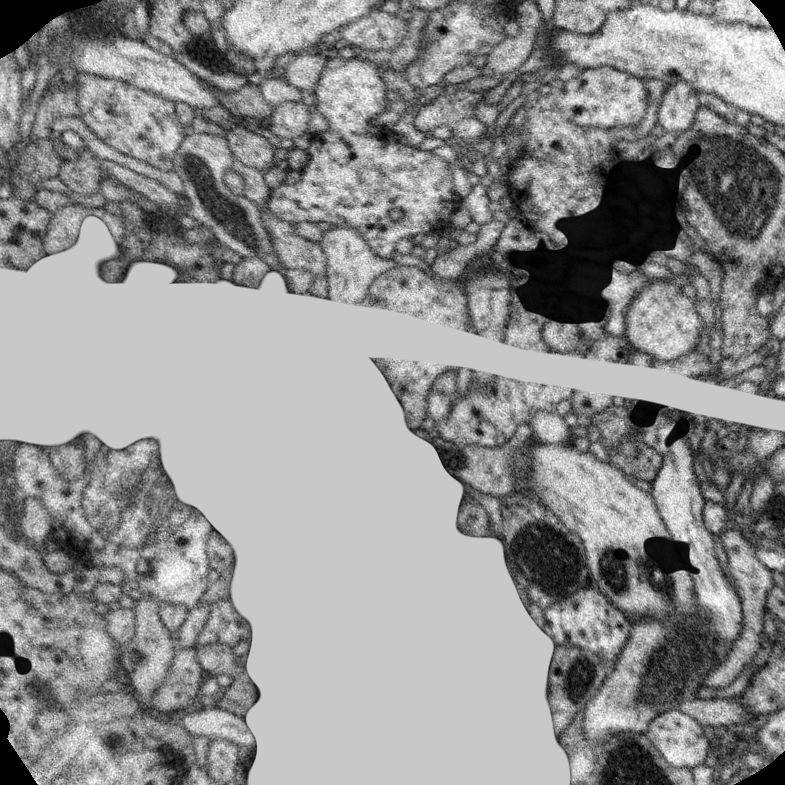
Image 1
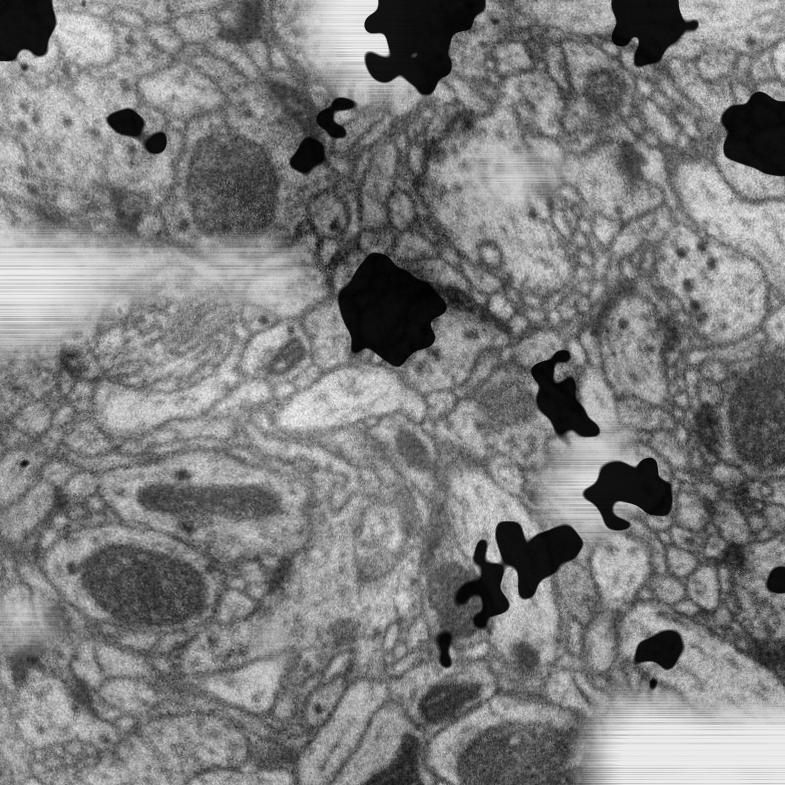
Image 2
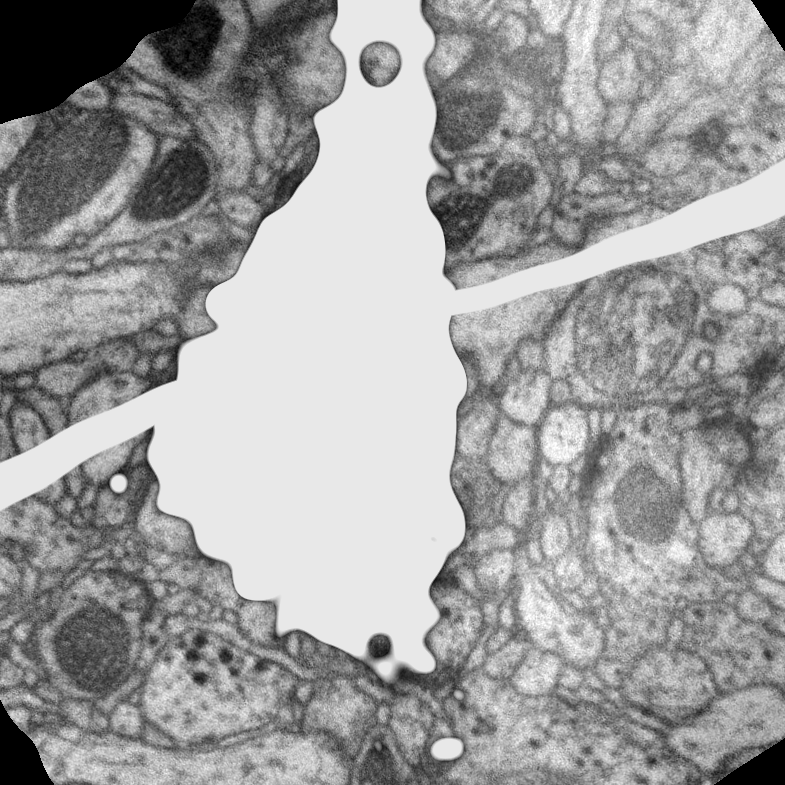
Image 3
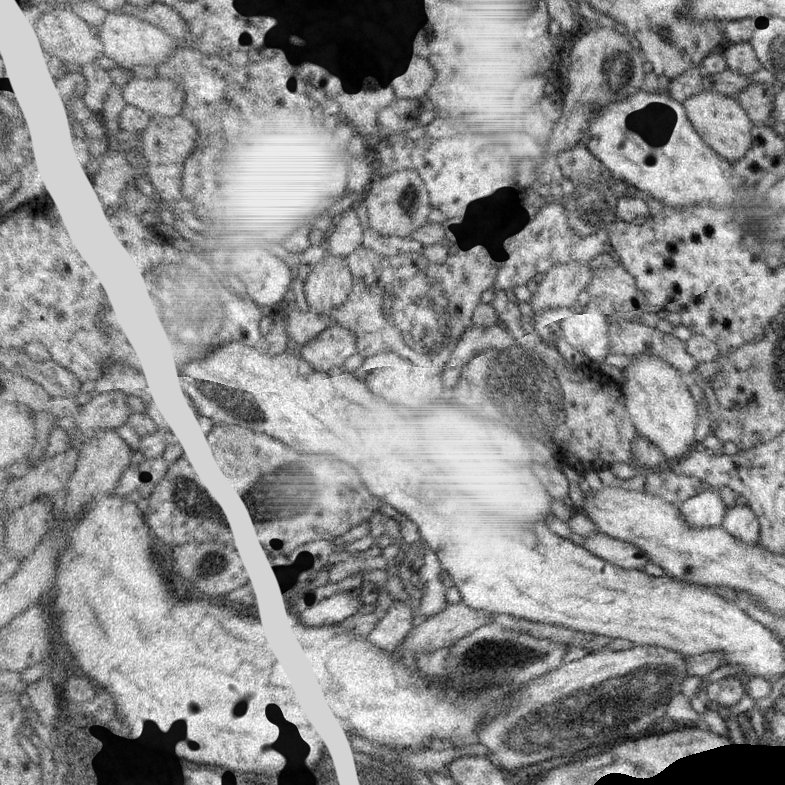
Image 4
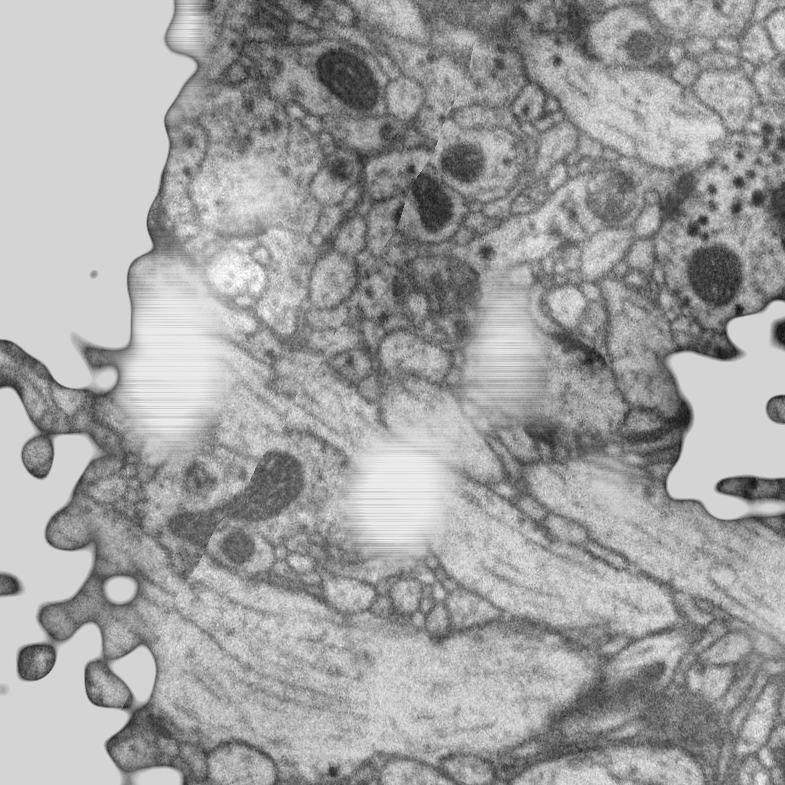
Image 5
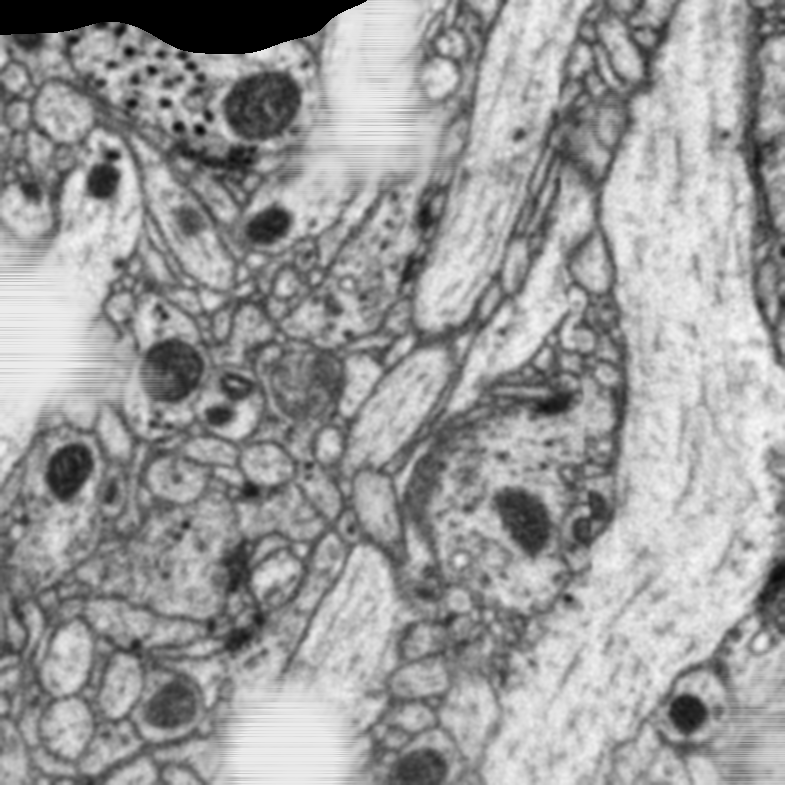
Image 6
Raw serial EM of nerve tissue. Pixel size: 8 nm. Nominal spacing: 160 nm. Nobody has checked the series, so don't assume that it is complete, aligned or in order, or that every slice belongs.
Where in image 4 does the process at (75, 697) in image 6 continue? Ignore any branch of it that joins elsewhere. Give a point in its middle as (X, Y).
(63, 34)

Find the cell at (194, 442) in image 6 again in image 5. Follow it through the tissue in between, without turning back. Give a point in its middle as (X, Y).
(353, 238)

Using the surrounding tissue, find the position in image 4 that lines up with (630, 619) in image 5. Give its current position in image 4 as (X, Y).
(651, 619)

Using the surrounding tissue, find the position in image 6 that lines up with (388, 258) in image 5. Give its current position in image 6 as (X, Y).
(284, 434)

